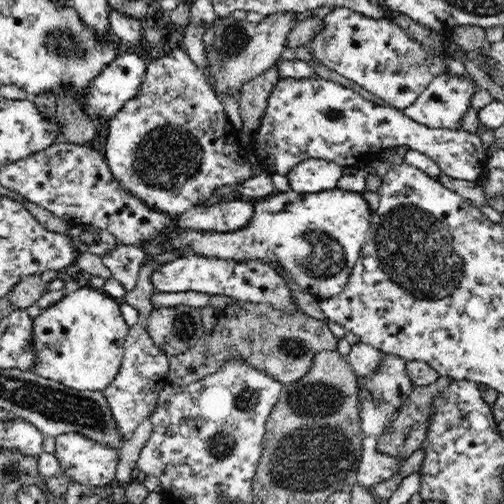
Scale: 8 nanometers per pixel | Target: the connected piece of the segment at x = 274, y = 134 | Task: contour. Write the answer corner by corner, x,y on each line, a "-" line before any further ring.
321,77
280,78
268,97
264,116
255,132
256,153
266,172
287,176
296,164
308,159
324,159
339,164
340,167
364,166
381,156
391,147
406,147
423,152
440,165
442,173
452,179
476,181
486,170
488,149
482,144
480,135
456,129
428,128
408,118
400,109
390,105
377,105
364,99
358,92
344,87
342,84

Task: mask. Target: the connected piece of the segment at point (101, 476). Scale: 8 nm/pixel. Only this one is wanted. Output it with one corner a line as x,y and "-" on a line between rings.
66,433
55,437
54,455
60,461
61,473
84,486
106,486
114,480
119,452
105,448
80,433

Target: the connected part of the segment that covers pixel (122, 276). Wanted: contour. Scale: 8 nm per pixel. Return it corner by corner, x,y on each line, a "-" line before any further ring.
119,244
115,250
101,259
110,270
112,278
125,285
127,292
130,292
136,286
138,271
146,256
141,248

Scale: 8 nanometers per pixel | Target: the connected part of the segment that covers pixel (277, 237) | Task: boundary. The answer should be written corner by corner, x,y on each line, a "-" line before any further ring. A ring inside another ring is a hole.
333,189
301,194
290,190
254,204
252,219
244,228
232,229
228,233
200,233
198,229
179,228
183,232
174,238
172,248
180,250
180,246
190,246
196,256
209,259
239,262
260,258
261,262
278,262
292,274
302,290
318,300
327,299
344,290
353,268
363,256
372,214
361,193

